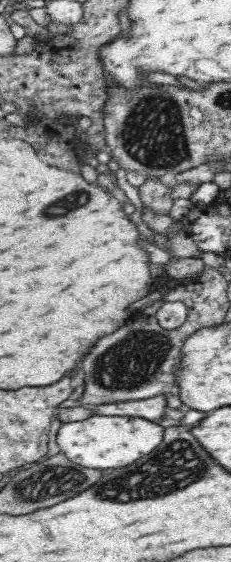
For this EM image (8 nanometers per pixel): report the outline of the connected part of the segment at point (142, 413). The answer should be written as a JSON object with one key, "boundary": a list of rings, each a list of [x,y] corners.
{"boundary":[[[154,397],[154,399],[140,399],[140,401],[98,404],[92,407],[94,415],[136,415],[148,421],[156,421],[164,417],[166,411],[166,399]]]}

